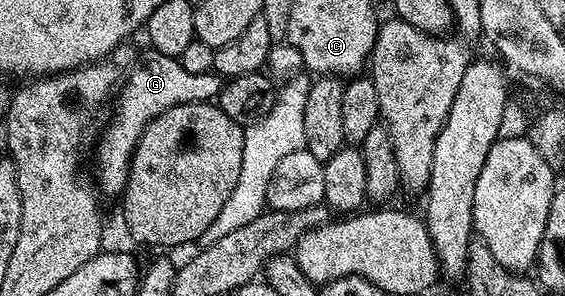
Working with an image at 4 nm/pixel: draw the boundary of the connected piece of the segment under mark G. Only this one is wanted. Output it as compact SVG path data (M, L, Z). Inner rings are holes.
M150 53L127 75L123 88L119 91L119 100L115 103L115 116L107 123L99 144L95 147L95 163L99 166L99 187L107 195L122 196L123 187L127 184L127 174L131 168L131 155L135 151L137 141L141 133L151 122L165 109L173 109L177 105L189 105L190 103L206 103L214 100L221 90L220 76L206 71L205 73L188 73L185 65L179 63L178 58L173 55L161 55Z

